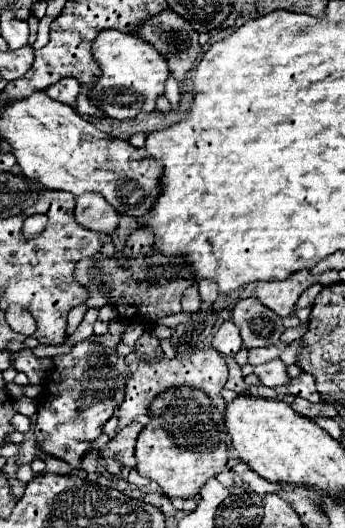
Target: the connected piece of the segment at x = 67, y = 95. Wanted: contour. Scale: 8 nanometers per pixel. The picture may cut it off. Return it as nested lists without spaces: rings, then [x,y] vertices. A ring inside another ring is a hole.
[[[65,77],[63,81],[49,85],[49,91],[47,91],[47,93],[49,93],[53,99],[57,99],[57,101],[61,101],[61,103],[73,107],[73,105],[75,105],[75,99],[77,99],[77,95],[79,95],[79,91],[81,91],[79,81],[77,81],[75,77]]]

